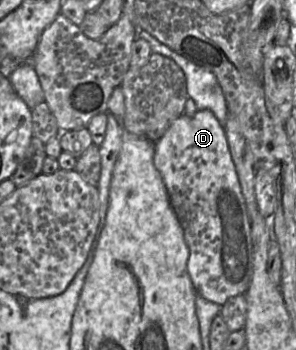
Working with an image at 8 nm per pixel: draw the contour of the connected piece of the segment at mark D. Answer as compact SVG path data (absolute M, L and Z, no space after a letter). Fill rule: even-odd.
M197 110L194 116L189 117L184 114L175 119L164 135L155 142L154 165L161 174L170 204L181 224L184 233L185 242L189 248L189 258L187 261L187 270L197 295L216 303L220 306L225 304L228 299L245 294L252 278L253 273L253 245L251 237L251 225L248 216L246 203L241 191L240 182L235 169L235 165L231 158L230 149L223 126L219 123L211 110Z

